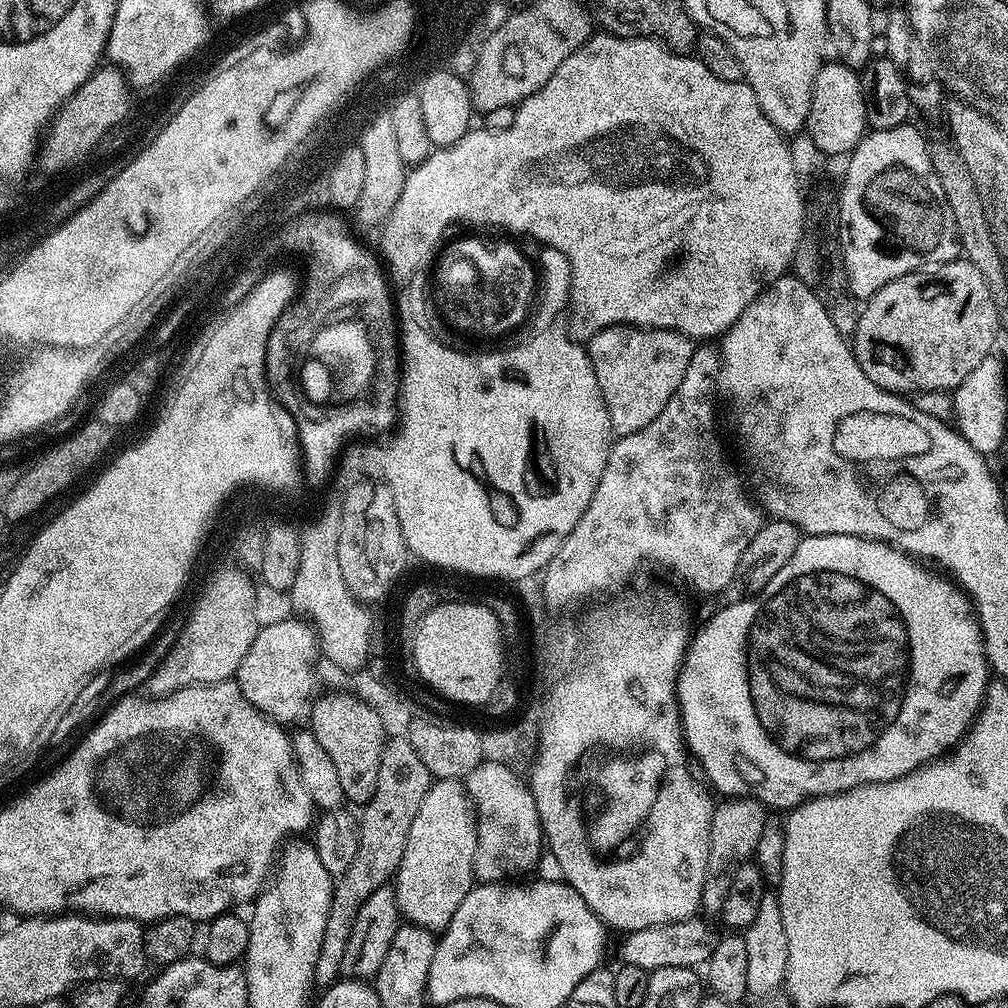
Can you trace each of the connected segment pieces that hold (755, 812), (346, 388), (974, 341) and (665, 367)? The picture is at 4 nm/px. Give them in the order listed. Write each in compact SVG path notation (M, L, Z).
M724 798L721 801L721 804L719 801L712 809L710 850L700 899L701 909L712 914L720 911L726 898L726 890L730 890L730 878L736 865L747 864L755 857L758 837L762 834L762 826L766 819L765 805L755 798Z
M352 318L323 325L308 347L308 354L319 364L312 365L308 374L302 374L298 384L302 388L303 397L314 404L355 401L369 389L370 380L377 369L368 332L361 321Z
M957 258L949 264L935 265L931 270L911 272L902 278L894 278L863 305L856 320L856 333L850 336L852 353L858 366L880 388L897 394L923 394L954 390L993 351L996 332L1001 331L1000 315L986 290L986 278L969 260Z
M615 324L594 334L587 342L586 351L592 359L594 378L598 378L598 390L602 390L608 407L612 431L621 437L642 430L642 426L650 426L662 414L674 390L682 386L694 344L689 337L674 330Z

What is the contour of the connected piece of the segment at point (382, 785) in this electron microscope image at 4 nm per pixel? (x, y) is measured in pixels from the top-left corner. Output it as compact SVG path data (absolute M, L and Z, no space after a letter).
M407 738L389 739L385 743L382 762L378 766L378 786L374 786L374 798L363 805L361 812L364 813L358 816L358 854L354 854L350 870L334 880L326 934L323 935L316 967L317 985L331 986L341 975L342 953L346 951L354 918L358 918L362 902L366 902L374 890L385 887L400 869L402 854L406 850L406 838L410 834L410 826L414 826L414 814L418 814L418 806L422 806L433 783L434 777L428 773L426 766L422 766L422 758L414 754L414 746L410 746Z

